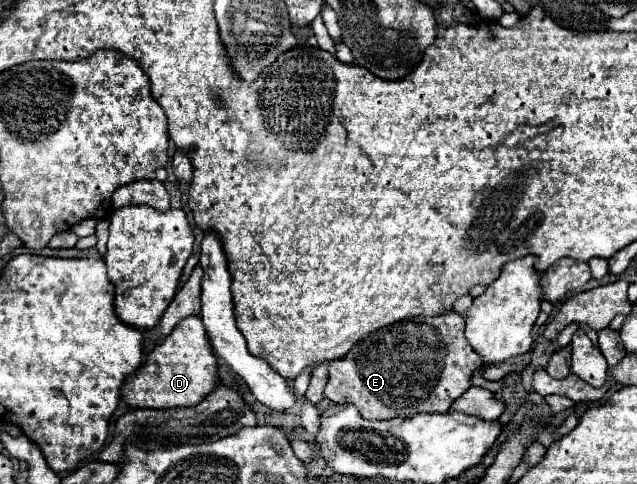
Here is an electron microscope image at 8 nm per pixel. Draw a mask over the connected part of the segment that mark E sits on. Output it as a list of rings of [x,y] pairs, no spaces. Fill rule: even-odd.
[[[448,309],[440,315],[410,317],[398,321],[396,325],[382,327],[366,335],[350,353],[342,359],[328,363],[328,383],[324,395],[334,403],[352,403],[358,407],[360,415],[366,419],[394,419],[394,417],[412,417],[416,413],[446,413],[450,405],[470,387],[470,377],[476,371],[482,371],[482,359],[464,337],[464,315]]]

